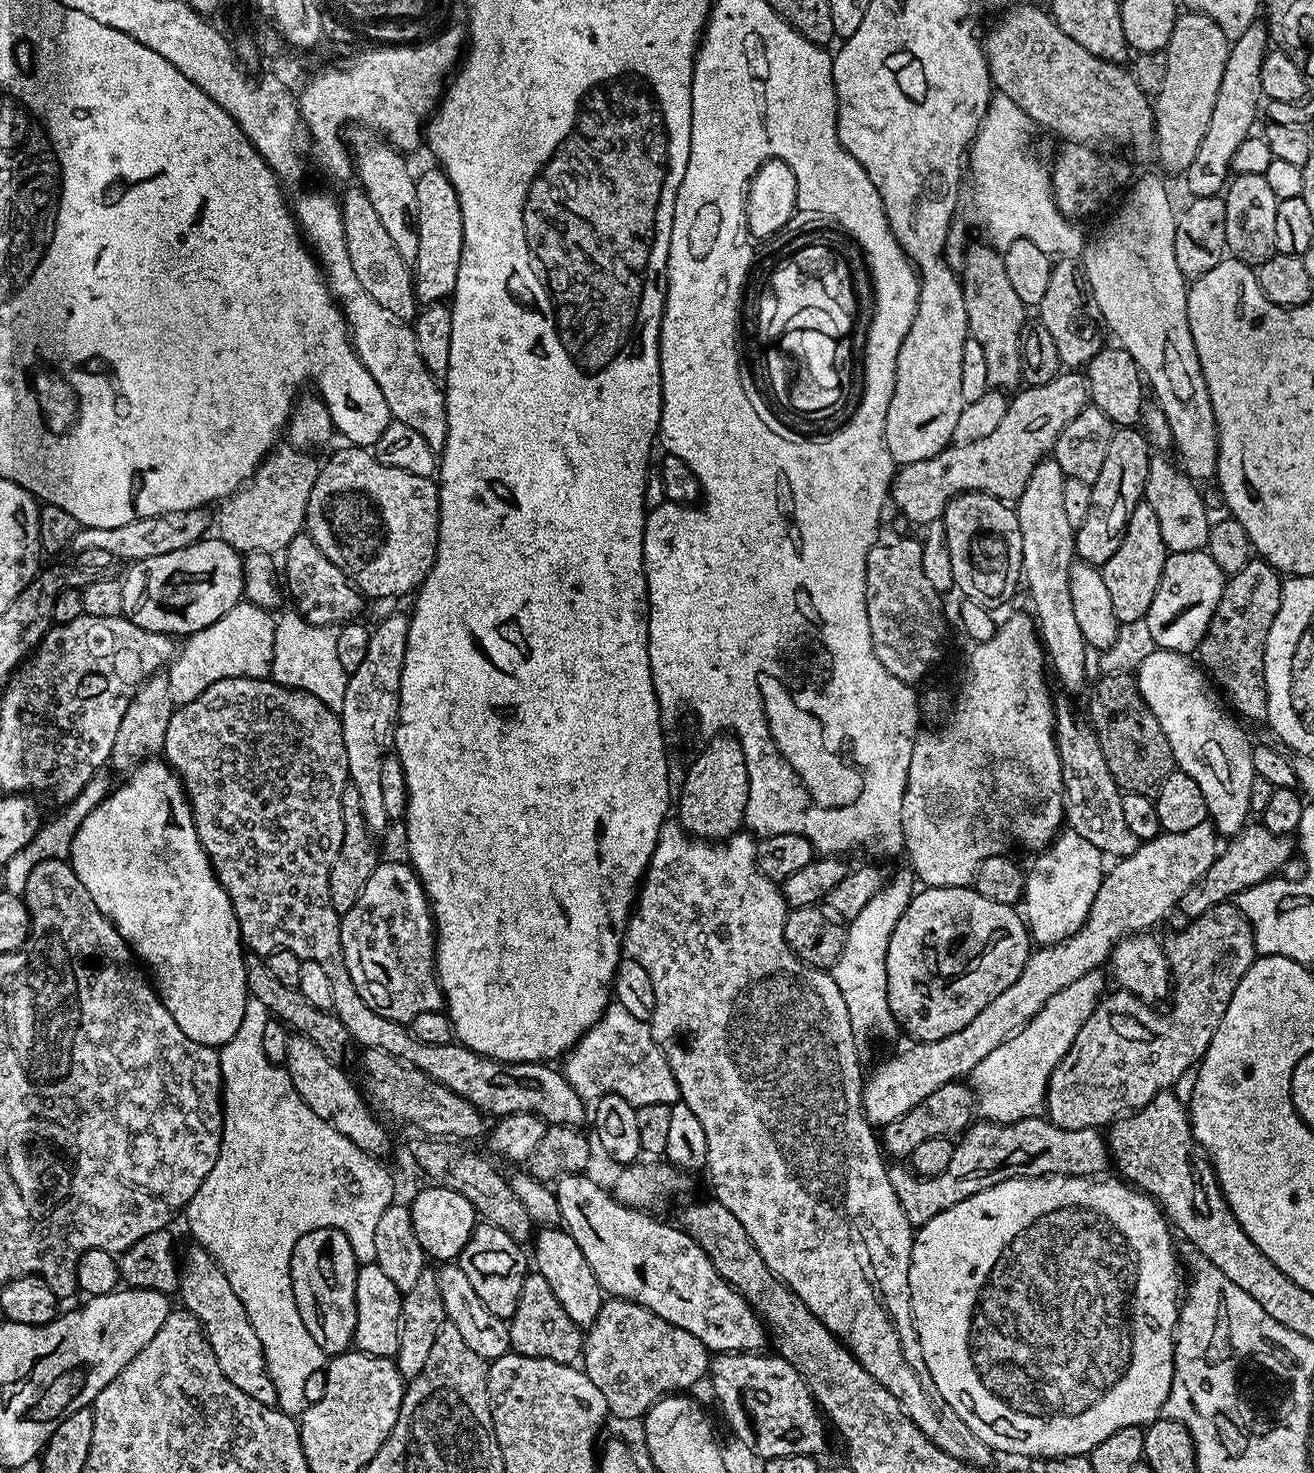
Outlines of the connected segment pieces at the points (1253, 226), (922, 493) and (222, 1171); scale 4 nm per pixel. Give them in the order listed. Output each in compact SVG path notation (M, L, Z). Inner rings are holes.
M1233 175L1226 191L1223 193L1226 202L1226 242L1228 252L1235 259L1249 266L1259 266L1271 256L1275 256L1274 222L1278 215L1277 198L1265 175Z
M1064 370L1042 386L1028 386L1009 399L1006 418L978 442L952 444L934 458L905 464L895 473L891 503L908 520L927 526L944 515L944 508L963 492L985 492L998 500L1015 502L1026 490L1030 474L1051 453L1058 434L1082 409L1089 407L1088 381L1080 370Z
M249 998L238 1034L219 1049L224 1079L224 1129L220 1153L214 1162L214 1170L206 1174L206 1182L198 1186L198 1194L190 1198L182 1216L188 1219L188 1228L196 1239L193 1241L216 1259L216 1265L226 1274L226 1282L230 1282L234 1294L238 1294L238 1302L246 1306L246 1314L254 1326L254 1334L258 1334L258 1342L262 1342L268 1373L276 1387L276 1404L281 1412L296 1418L310 1403L308 1383L312 1375L316 1371L319 1373L326 1364L324 1351L314 1338L310 1338L310 1330L306 1330L302 1322L302 1314L298 1314L290 1274L284 1276L284 1268L290 1270L290 1258L300 1230L311 1227L320 1220L320 1216L324 1216L324 1200L332 1200L332 1192L340 1192L340 1180L352 1180L352 1188L348 1188L348 1192L352 1192L352 1200L364 1200L364 1196L368 1196L368 1200L394 1200L396 1192L391 1174L380 1165L377 1157L356 1156L356 1152L352 1152L352 1156L344 1156L348 1140L342 1134L328 1136L328 1140L312 1140L312 1136L328 1132L328 1124L322 1122L306 1102L302 1102L298 1090L294 1090L294 1082L290 1082L288 1069L270 1062L262 1051L262 1029L269 1018L268 1008L262 1006L262 1002ZM320 1144L328 1144L328 1152L336 1148L336 1164L332 1164L324 1152L316 1152ZM316 1200L320 1200L320 1216L316 1216Z

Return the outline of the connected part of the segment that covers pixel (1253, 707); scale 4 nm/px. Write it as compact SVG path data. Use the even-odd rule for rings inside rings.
M1253 558L1246 562L1242 570L1231 573L1225 579L1222 598L1198 649L1198 660L1205 673L1226 697L1235 715L1245 721L1264 722L1268 719L1264 655L1266 638L1270 634L1270 626L1274 626L1274 614L1278 614L1283 589L1281 573L1271 568L1265 560Z

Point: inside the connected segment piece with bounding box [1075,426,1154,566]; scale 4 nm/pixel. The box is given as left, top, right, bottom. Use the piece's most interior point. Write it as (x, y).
(1120, 485)

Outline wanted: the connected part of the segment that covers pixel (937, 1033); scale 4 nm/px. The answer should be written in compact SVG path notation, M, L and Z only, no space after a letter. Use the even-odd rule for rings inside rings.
M972 886L925 887L920 891L913 895L902 918L898 918L886 950L888 1005L897 1025L903 1031L905 1028L916 1042L946 1038L946 1034L962 1030L962 1026L990 1006L1006 986L1014 986L1034 948L1028 925L1013 905L990 902L990 898L982 898Z

